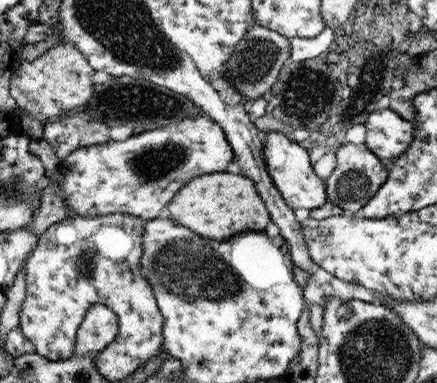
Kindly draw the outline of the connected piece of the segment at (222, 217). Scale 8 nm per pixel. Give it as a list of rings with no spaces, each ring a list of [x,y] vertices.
[[[227,171],[206,174],[204,177],[200,176],[188,181],[178,190],[174,201],[168,202],[167,208],[170,212],[169,219],[192,232],[196,231],[196,234],[202,237],[218,242],[236,240],[237,236],[243,232],[265,232],[267,224],[271,221],[265,203],[259,197],[255,183],[242,174],[232,174]]]

